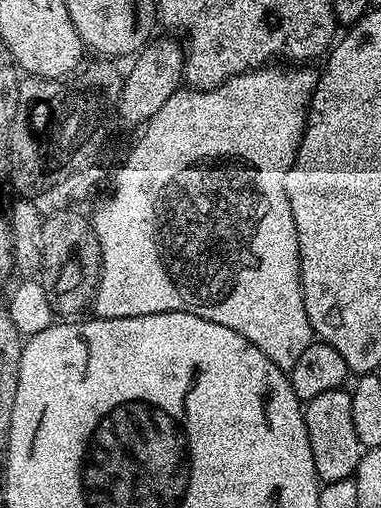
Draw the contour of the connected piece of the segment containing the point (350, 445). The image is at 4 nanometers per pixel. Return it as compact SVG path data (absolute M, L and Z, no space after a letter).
M338 388L319 392L319 396L304 403L307 440L311 440L311 456L315 456L315 472L318 482L338 482L353 478L359 468L363 447L355 433L351 417L351 393L348 389Z

